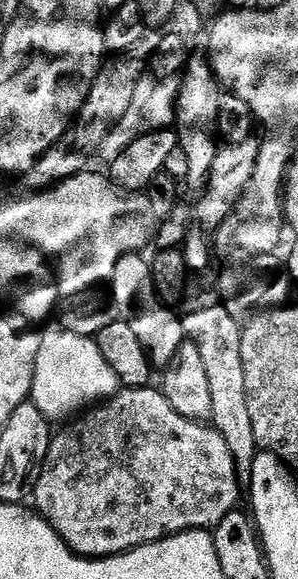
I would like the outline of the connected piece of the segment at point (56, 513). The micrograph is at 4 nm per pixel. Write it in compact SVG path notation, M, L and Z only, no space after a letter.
M156 386L130 387L118 390L113 398L104 403L86 410L76 421L70 422L64 429L52 436L49 441L47 461L43 465L43 473L39 477L37 487L33 490L32 498L37 499L36 514L46 519L59 533L59 537L77 555L83 555L91 559L108 559L110 555L123 555L126 551L134 551L148 543L158 543L169 535L178 535L181 531L199 531L218 527L227 517L227 513L238 510L237 498L243 495L243 484L237 477L237 467L233 464L231 449L227 449L227 441L217 432L212 425L197 423L193 419L183 417L171 409L171 401L167 401L164 390Z

